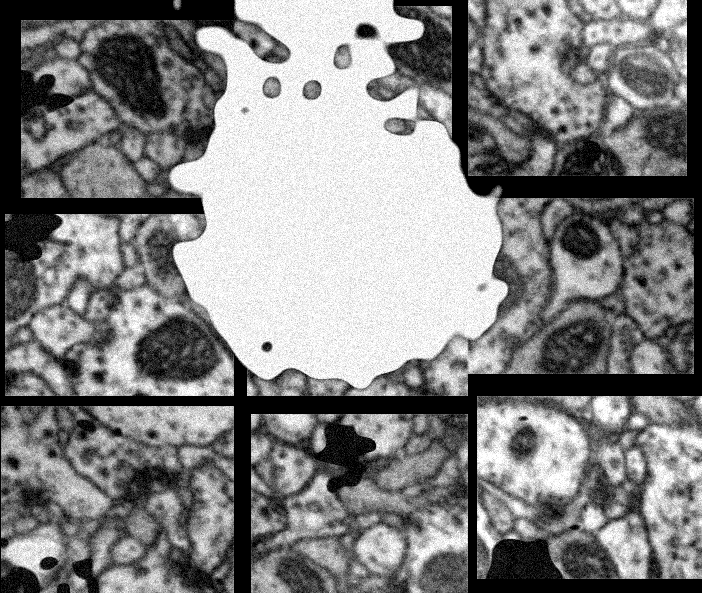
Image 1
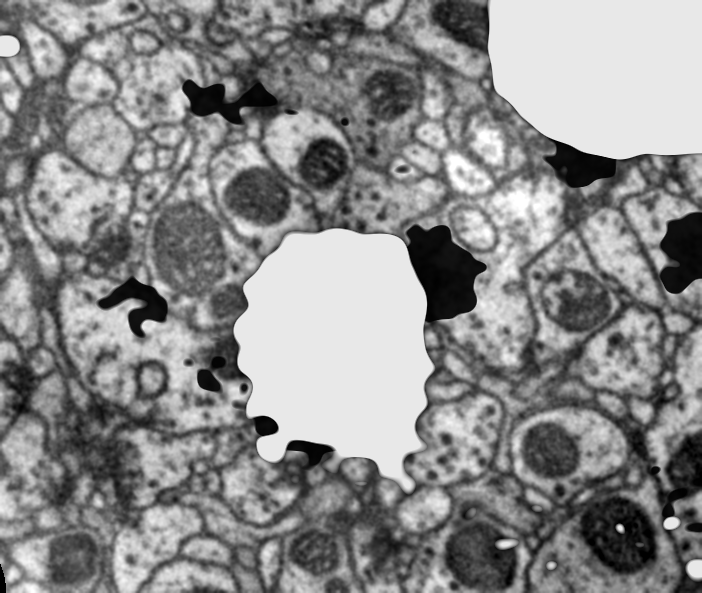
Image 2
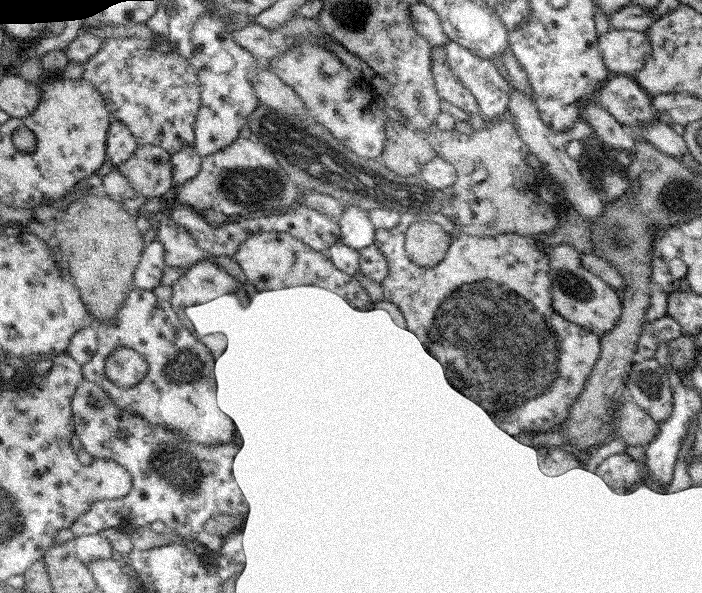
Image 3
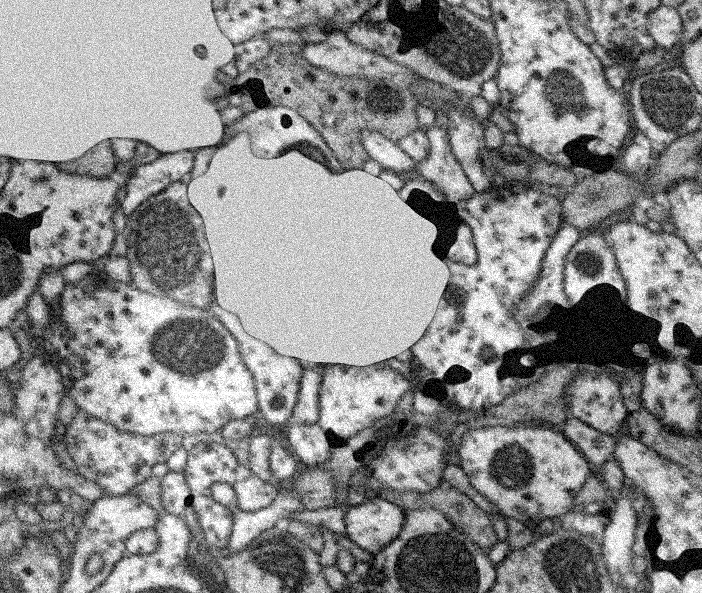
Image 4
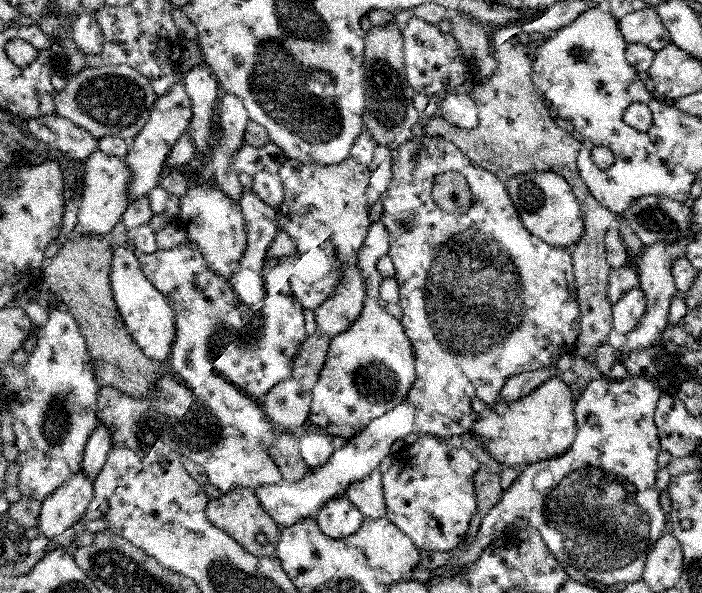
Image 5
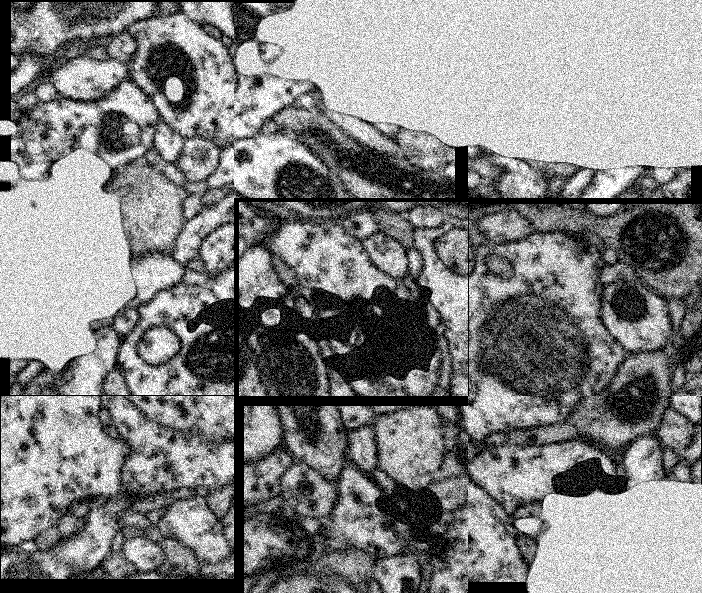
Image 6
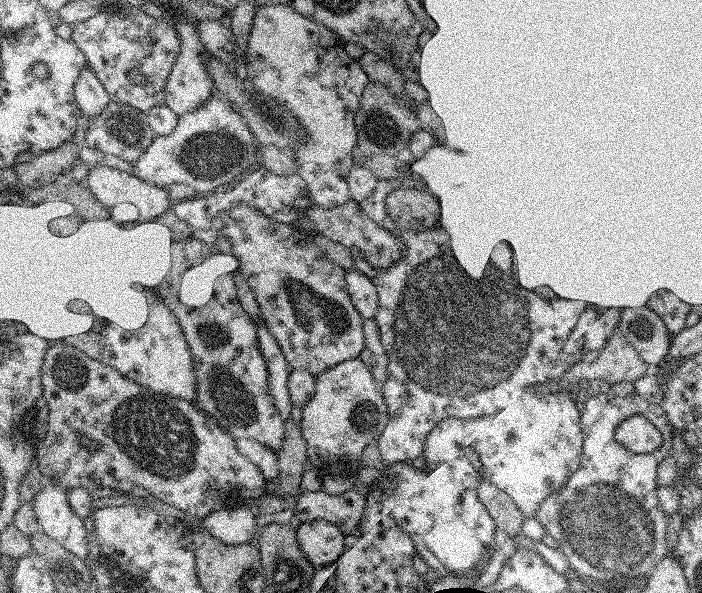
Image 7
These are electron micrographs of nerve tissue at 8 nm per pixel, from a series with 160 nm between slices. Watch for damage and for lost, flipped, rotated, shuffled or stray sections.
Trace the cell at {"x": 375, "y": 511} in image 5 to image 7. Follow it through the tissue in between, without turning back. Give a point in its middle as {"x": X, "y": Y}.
{"x": 346, "y": 510}

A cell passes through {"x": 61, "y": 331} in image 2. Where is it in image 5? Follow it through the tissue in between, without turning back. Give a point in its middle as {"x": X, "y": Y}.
{"x": 146, "y": 312}

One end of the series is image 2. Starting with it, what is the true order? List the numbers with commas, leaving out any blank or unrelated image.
2, 4, 1, 6, 3, 7, 5

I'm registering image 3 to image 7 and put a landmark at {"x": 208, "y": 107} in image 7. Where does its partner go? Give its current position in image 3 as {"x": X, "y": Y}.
{"x": 233, "y": 136}

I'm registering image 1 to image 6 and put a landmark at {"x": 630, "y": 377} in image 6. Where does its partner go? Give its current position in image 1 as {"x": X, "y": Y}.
{"x": 576, "y": 310}

